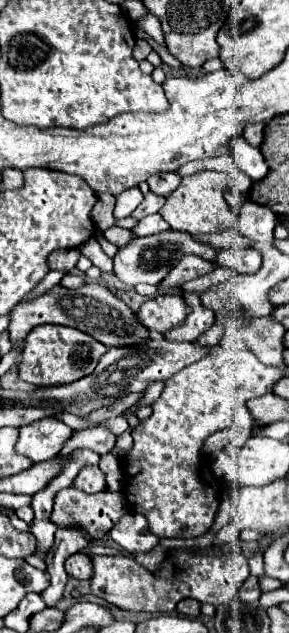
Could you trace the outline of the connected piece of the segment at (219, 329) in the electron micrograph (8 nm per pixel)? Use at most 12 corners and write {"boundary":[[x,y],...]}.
{"boundary":[[221,323],[214,325],[197,338],[199,344],[219,344],[224,333]]}

